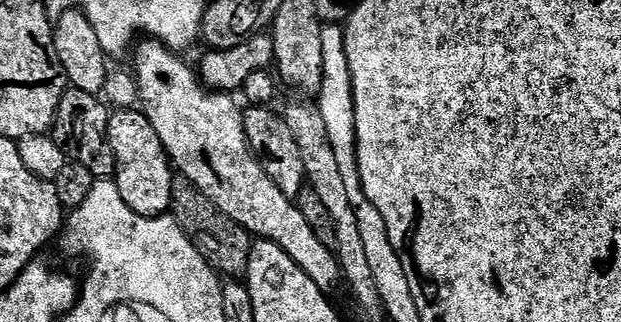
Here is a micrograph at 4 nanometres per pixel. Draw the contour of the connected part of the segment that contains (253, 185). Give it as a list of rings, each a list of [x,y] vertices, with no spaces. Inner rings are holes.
[[[157,38],[139,41],[133,47],[133,54],[132,73],[138,81],[140,109],[148,124],[156,128],[156,136],[160,136],[173,169],[192,180],[224,216],[232,216],[255,239],[275,242],[284,248],[312,276],[320,292],[334,296],[338,285],[341,287],[344,282],[337,254],[331,247],[320,244],[297,201],[284,196],[272,176],[268,176],[246,139],[243,111],[238,110],[233,97],[203,85],[199,71],[193,65],[190,67],[181,53],[172,52]]]

